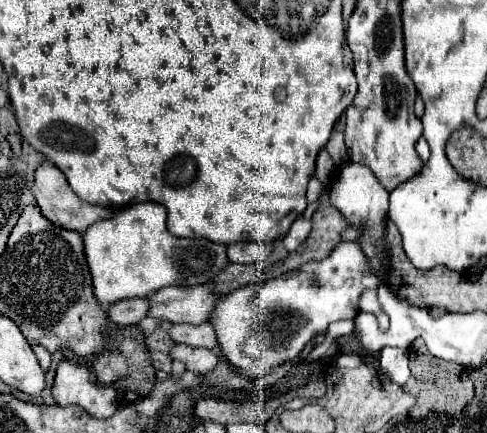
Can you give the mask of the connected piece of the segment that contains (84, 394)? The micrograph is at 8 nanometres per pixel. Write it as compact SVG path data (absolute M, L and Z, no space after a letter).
M67 359L59 361L51 393L57 405L81 405L93 417L111 417L117 409L117 389L99 387L99 383L91 379L91 367L87 367L87 363L81 365L81 363L71 363Z

